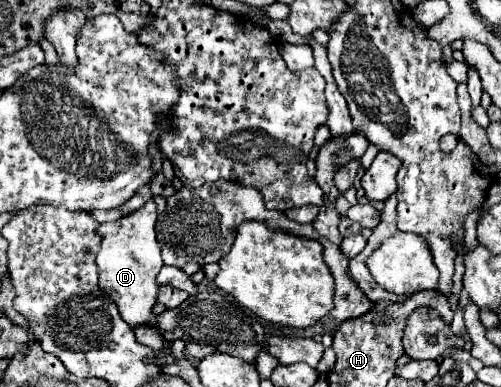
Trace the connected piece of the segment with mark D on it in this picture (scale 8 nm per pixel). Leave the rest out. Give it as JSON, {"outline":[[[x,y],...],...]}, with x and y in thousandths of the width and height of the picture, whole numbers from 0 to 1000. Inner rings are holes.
{"outline":[[[297,517],[297,527],[289,527],[273,548],[246,558],[242,568],[210,574],[198,584],[198,605],[206,605],[202,641],[194,656],[198,739],[226,770],[242,822],[261,848],[285,837],[313,848],[313,817],[301,801],[313,780],[313,755],[317,755],[313,708],[325,693],[325,672],[309,610],[309,568],[313,568],[313,537],[309,522]]]}

